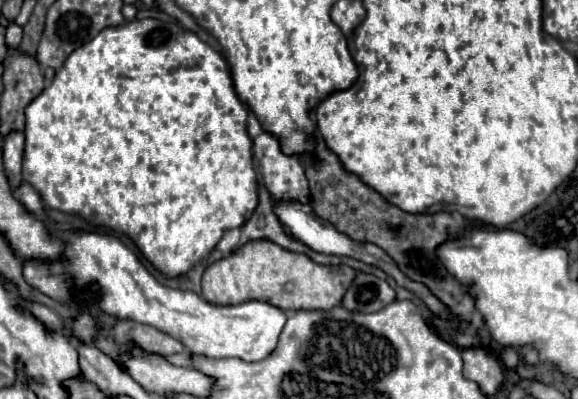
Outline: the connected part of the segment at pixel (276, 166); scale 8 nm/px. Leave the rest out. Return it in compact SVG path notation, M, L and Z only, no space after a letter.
M272 133L254 137L252 151L258 159L262 179L272 195L272 201L294 199L300 203L308 203L308 179L298 155L286 155L280 147L280 139Z

